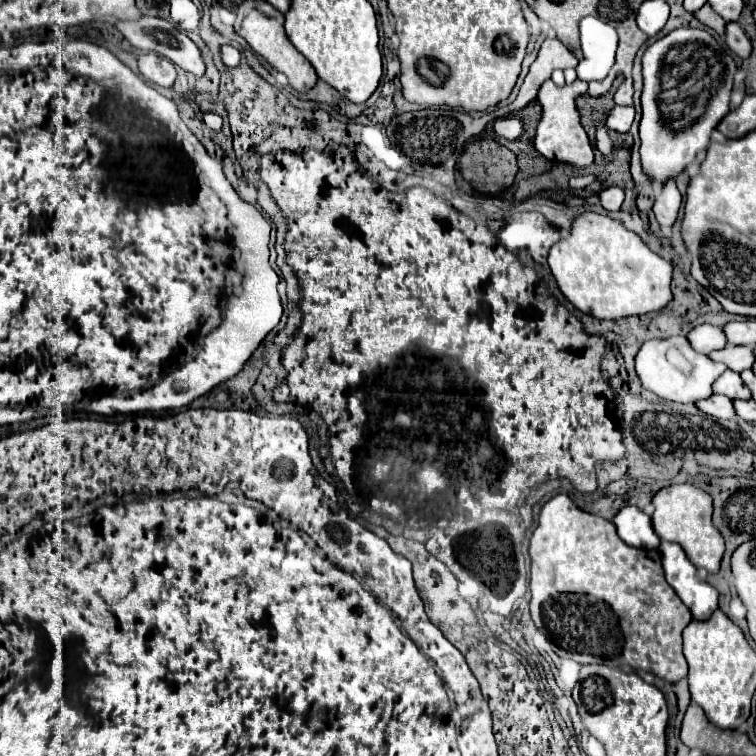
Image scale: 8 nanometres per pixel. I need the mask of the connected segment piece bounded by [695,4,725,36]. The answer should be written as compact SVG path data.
M705 4L701 10L697 10L697 12L695 12L695 18L697 18L701 24L713 28L717 34L723 36L723 32L725 32L725 20L723 20L709 4Z

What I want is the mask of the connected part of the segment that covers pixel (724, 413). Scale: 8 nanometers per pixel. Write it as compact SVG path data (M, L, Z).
M711 394L705 400L697 400L695 406L713 418L733 418L735 416L731 400L721 394Z

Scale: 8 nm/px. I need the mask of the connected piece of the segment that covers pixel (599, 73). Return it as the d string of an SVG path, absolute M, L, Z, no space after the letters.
M587 16L581 20L581 49L583 60L579 62L577 78L603 80L615 62L617 48L617 32L613 26L601 22L595 16Z

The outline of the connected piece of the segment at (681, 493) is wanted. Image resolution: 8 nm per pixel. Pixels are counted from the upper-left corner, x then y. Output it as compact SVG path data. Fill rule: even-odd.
M677 484L677 486L659 490L653 496L653 506L655 506L655 512L653 512L651 520L653 520L653 528L655 528L657 536L661 540L681 544L687 558L697 568L703 568L709 574L719 572L719 564L721 564L721 558L725 552L725 540L721 538L721 532L713 526L713 520L711 520L713 498L705 490L701 490L693 484Z

